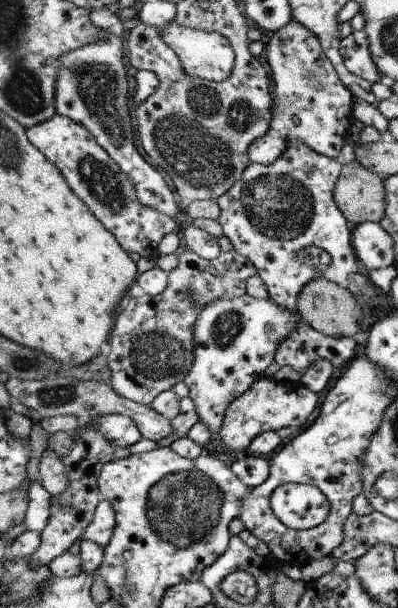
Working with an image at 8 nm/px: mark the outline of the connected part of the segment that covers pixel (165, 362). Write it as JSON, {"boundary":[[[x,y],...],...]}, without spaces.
{"boundary":[[[234,249],[221,252],[219,257],[212,260],[199,257],[191,250],[179,254],[177,267],[168,271],[168,288],[153,297],[139,292],[137,296],[126,298],[126,302],[115,319],[115,327],[112,329],[104,354],[106,356],[105,364],[111,370],[113,391],[121,397],[127,397],[131,401],[149,406],[159,393],[169,391],[175,385],[183,382],[188,376],[189,369],[192,369],[193,349],[195,349],[193,325],[196,325],[205,305],[212,300],[245,296],[248,280],[257,275],[256,265]]]}

